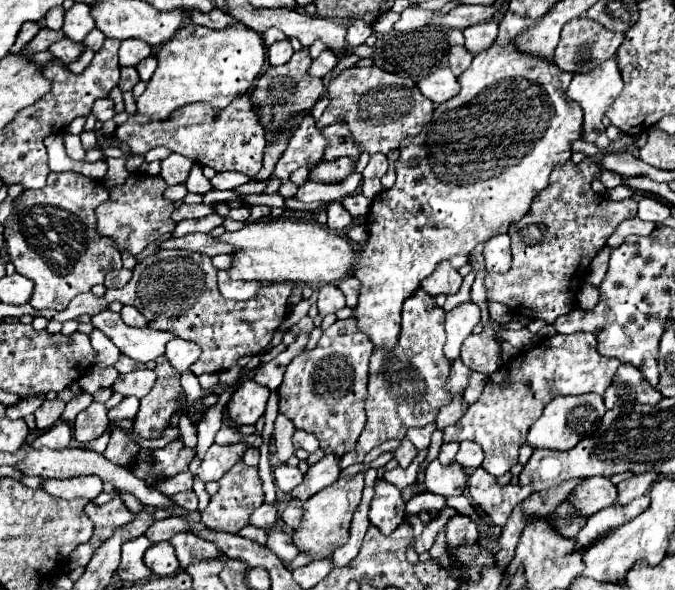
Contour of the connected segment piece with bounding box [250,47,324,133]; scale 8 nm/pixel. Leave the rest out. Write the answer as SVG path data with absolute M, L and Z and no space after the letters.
M302 47L292 55L292 59L286 65L270 67L258 77L258 83L250 93L250 101L256 105L260 123L266 127L268 133L278 133L282 125L294 125L298 113L310 113L316 101L324 95L322 79L308 75L310 63L312 59L308 55L308 47Z

